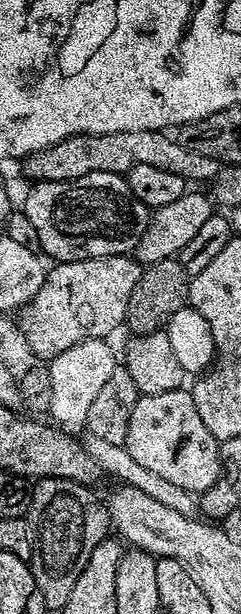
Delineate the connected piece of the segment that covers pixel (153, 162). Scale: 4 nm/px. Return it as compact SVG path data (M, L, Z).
M119 131L118 133L81 133L78 137L68 137L51 148L32 153L24 158L25 173L30 182L39 181L74 181L83 175L91 175L95 171L126 174L131 167L139 167L139 163L148 163L150 167L159 167L163 171L175 171L175 175L185 178L186 182L208 181L213 183L222 176L222 162L207 155L199 155L195 151L187 151L180 140L169 138L165 131Z

